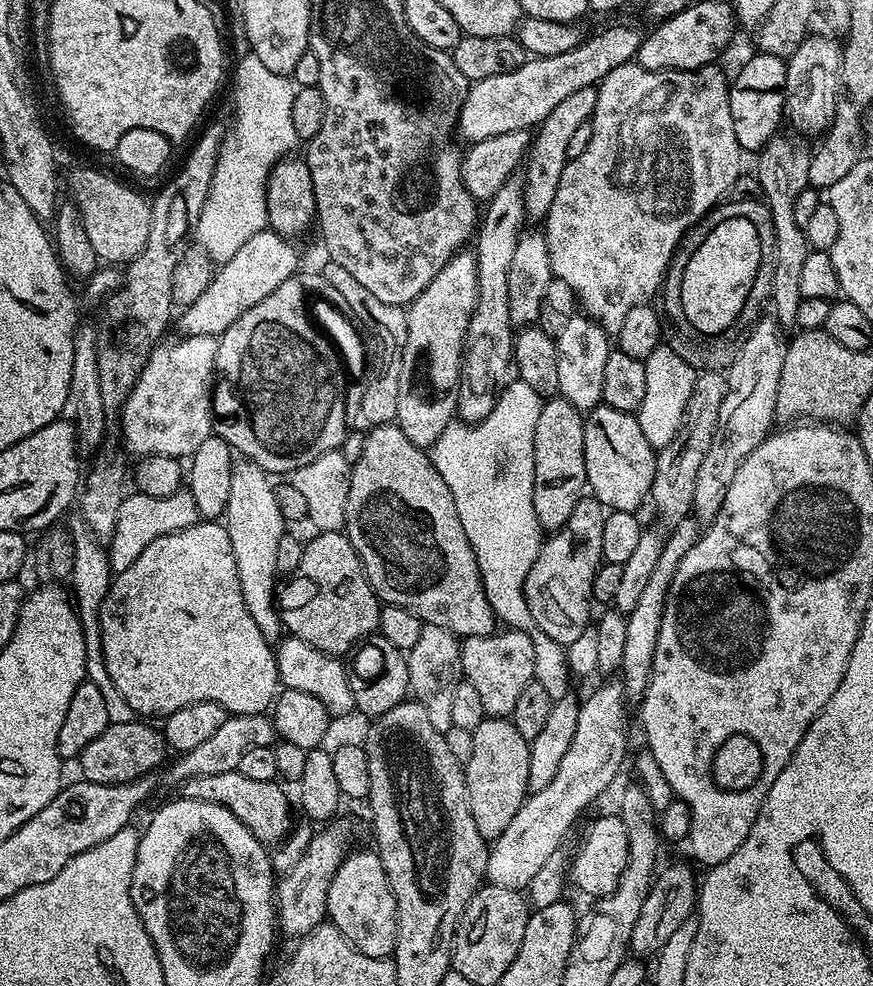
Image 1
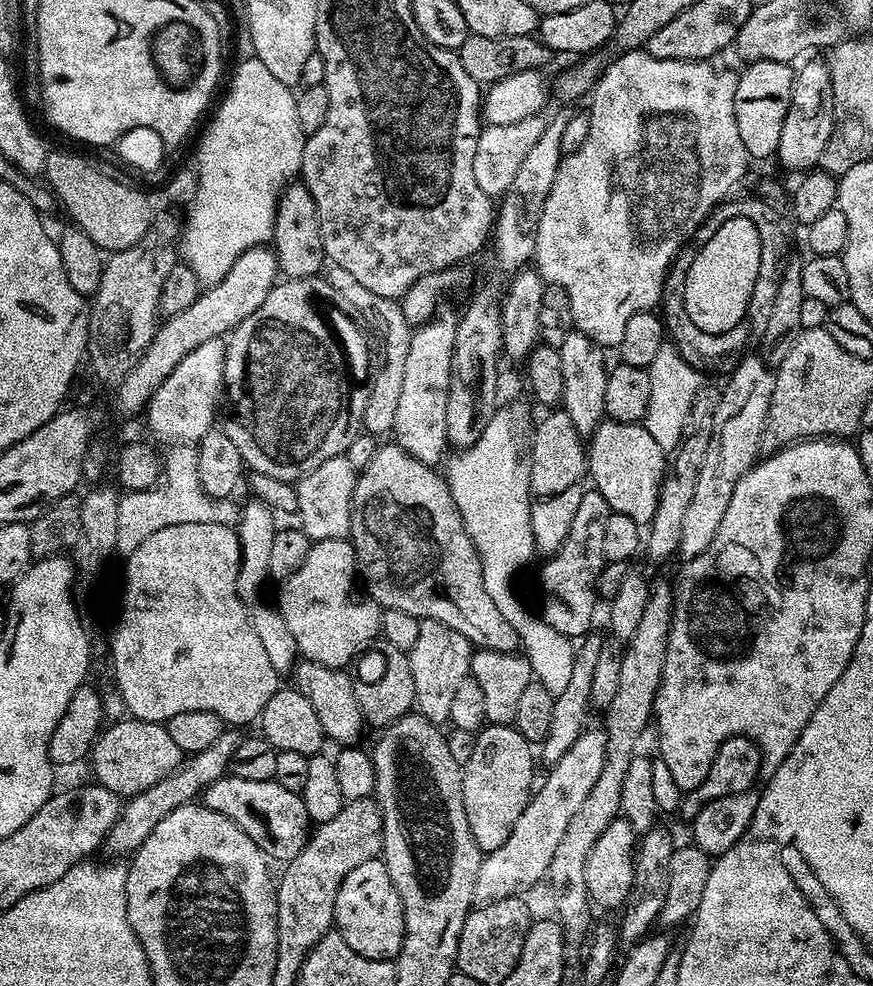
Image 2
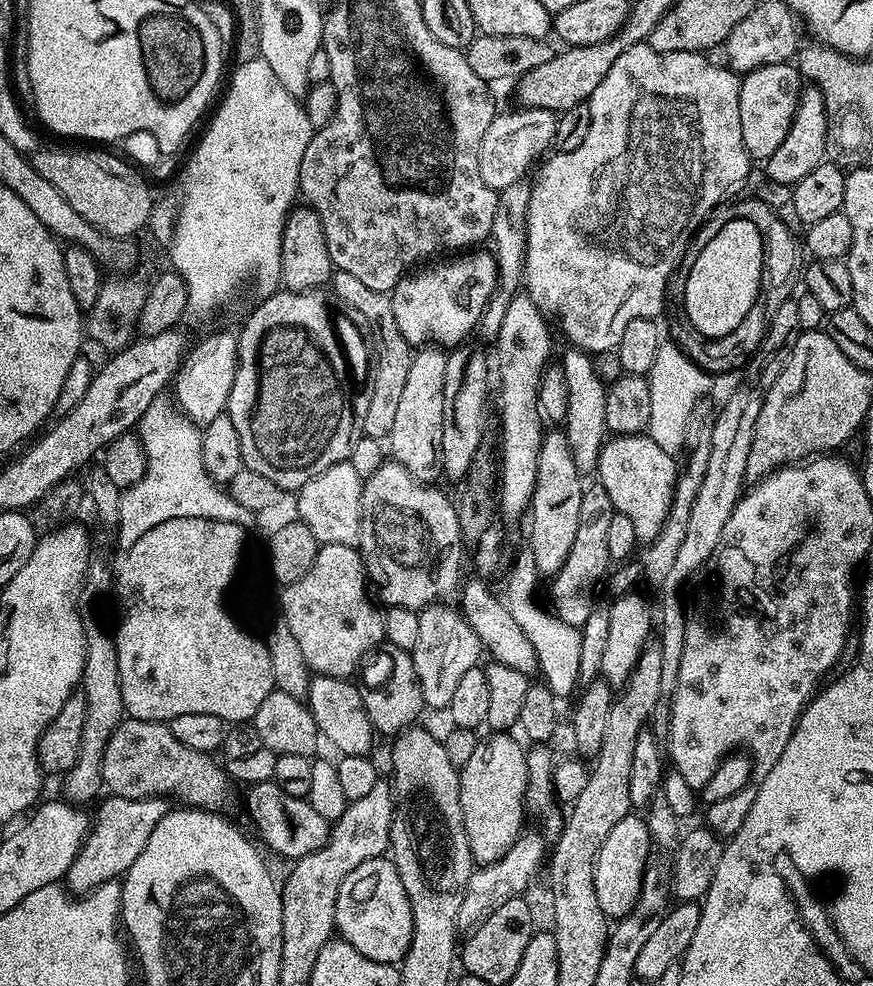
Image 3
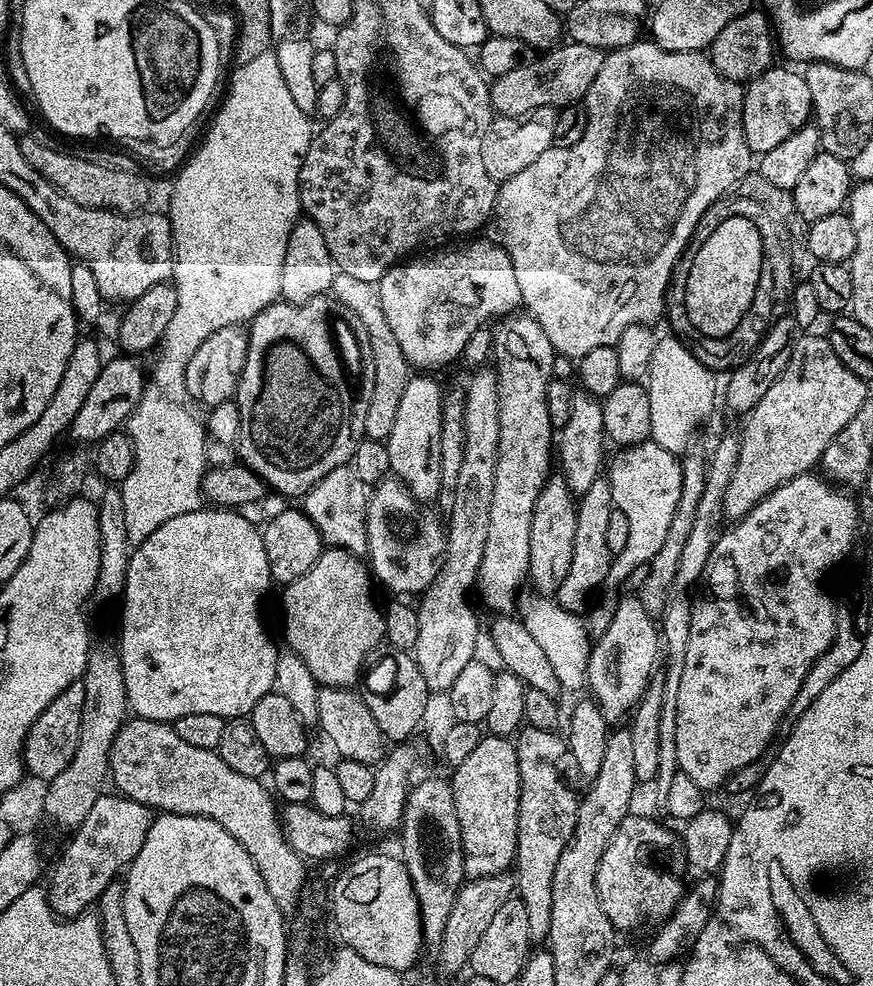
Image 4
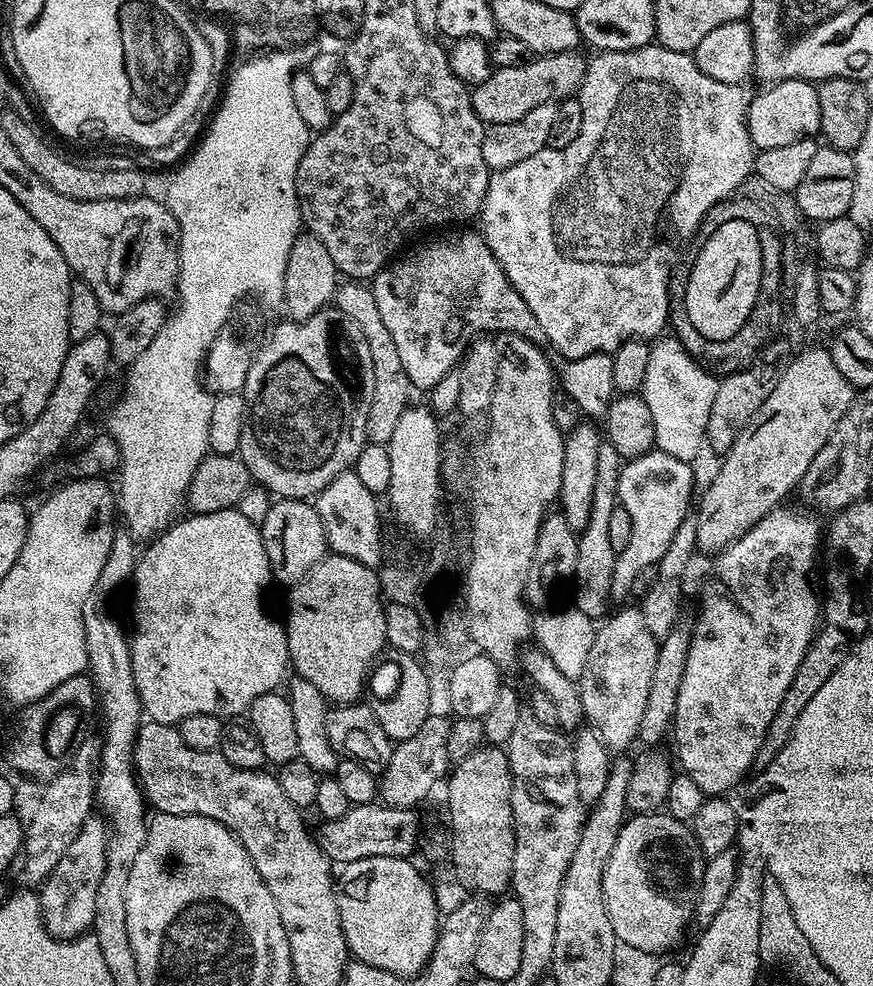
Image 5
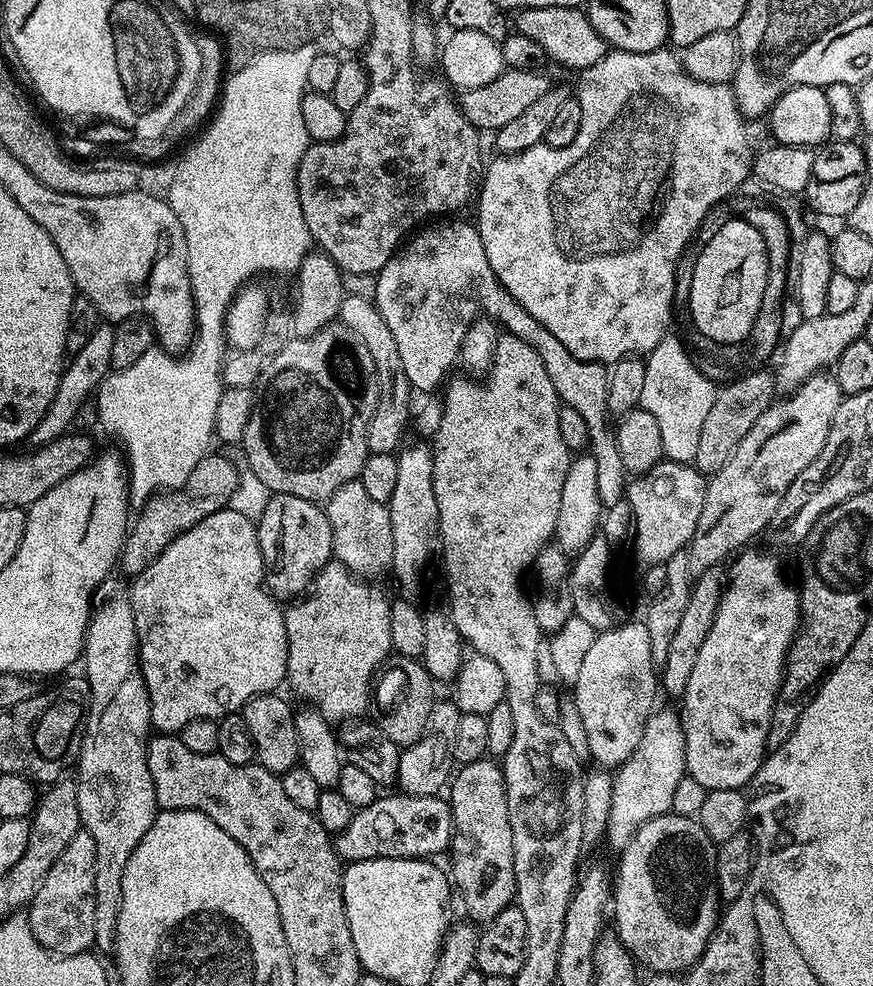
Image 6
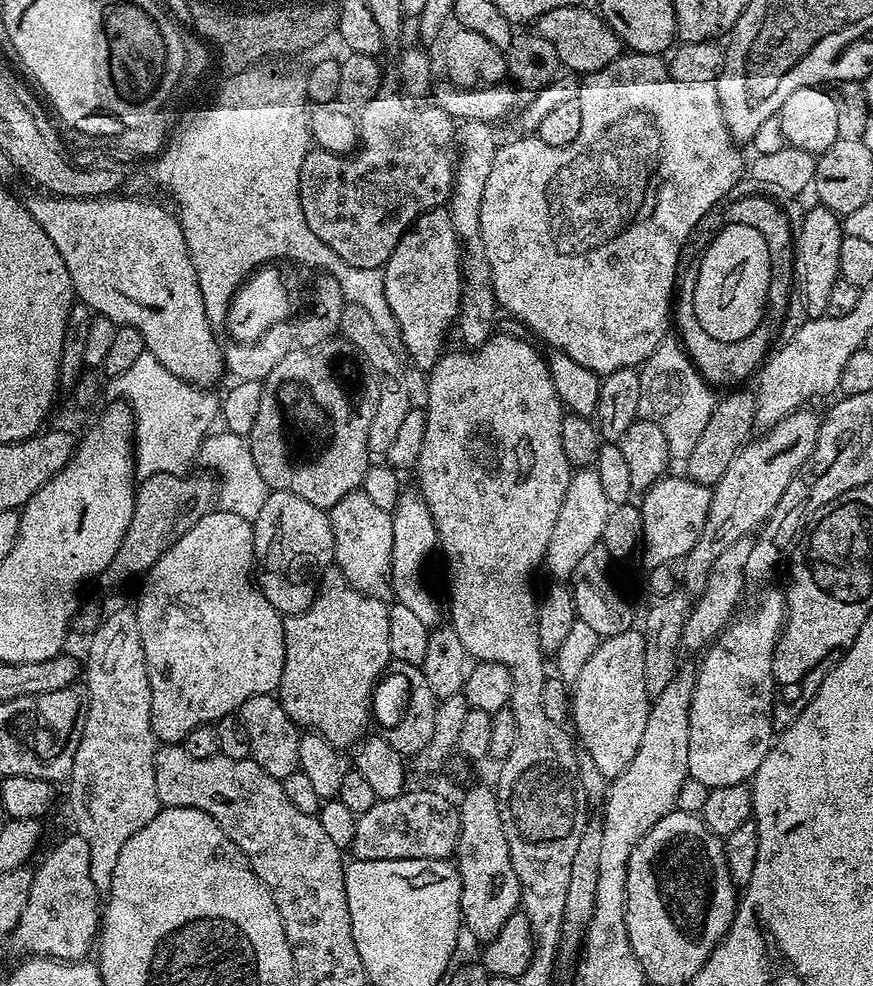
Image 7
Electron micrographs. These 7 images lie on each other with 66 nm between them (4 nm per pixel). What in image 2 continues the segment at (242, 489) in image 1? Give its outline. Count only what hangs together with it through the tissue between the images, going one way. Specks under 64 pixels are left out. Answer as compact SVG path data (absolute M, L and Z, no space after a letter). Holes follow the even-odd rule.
M249 499L249 504L239 509L238 523L235 525L236 533L240 539L240 573L236 579L236 593L244 609L248 612L248 621L254 634L262 641L262 646L270 658L270 666L274 666L277 674L291 673L298 663L298 653L294 634L286 626L286 618L282 618L279 607L268 601L264 587L270 584L270 554L274 547L274 534L278 530L278 523L274 517L273 509L259 500Z

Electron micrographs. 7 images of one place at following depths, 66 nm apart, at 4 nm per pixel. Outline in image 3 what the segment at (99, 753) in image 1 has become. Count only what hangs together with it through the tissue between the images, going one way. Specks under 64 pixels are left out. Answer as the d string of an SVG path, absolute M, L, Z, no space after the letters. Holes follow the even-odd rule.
M125 718L110 734L110 742L106 742L106 750L102 754L102 778L105 789L113 796L122 798L150 798L177 796L181 805L197 810L220 810L224 804L224 795L228 792L230 777L219 763L216 764L211 755L198 750L190 750L190 746L182 746L174 734L170 734L167 723L158 720L134 720Z

